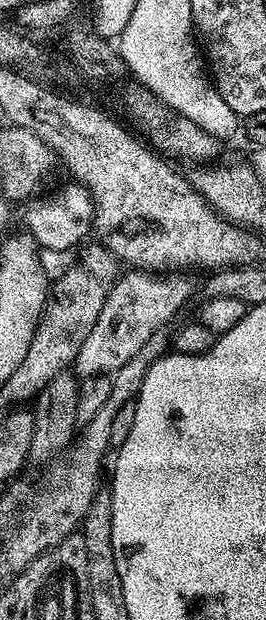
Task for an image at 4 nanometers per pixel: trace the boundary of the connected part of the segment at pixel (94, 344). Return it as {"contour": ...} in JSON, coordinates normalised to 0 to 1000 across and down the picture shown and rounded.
{"contour":[[[477,435],[436,458],[414,460],[395,494],[380,494],[380,506],[365,513],[365,526],[350,526],[335,545],[320,545],[320,558],[289,571],[278,592],[301,608],[429,603],[447,592],[470,589],[575,539],[617,534],[628,521],[684,500],[718,477],[718,452],[673,435],[628,435],[602,442],[583,435]]]}

